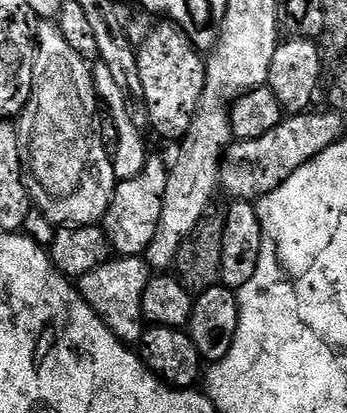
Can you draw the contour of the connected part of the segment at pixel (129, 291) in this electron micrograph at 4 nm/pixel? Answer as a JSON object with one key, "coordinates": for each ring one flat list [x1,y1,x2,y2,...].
{"coordinates":[[124,256,108,259,89,270,89,274,78,277,82,303,90,306,96,317,115,335,116,340,137,342,143,336,145,324,141,319,139,303,143,301,143,292,149,283,147,272,149,273,148,265,140,257]]}

